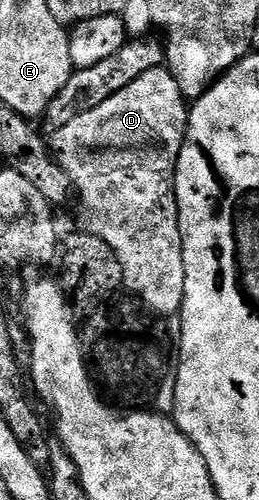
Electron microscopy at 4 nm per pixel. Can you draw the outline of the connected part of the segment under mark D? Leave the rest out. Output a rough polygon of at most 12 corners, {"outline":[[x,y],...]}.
{"outline":[[168,68],[52,131],[84,229],[152,313],[185,299]]}

